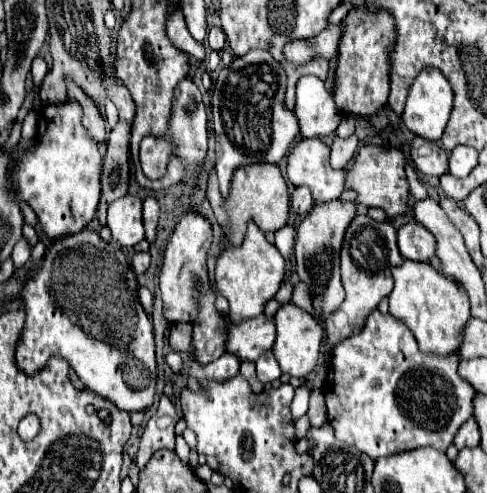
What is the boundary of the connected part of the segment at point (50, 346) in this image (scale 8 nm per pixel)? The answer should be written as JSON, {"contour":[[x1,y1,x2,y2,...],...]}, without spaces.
{"contour":[[82,230,52,242,38,270,28,276,22,292,22,298,26,300,26,324,16,350,18,366,26,374,34,374,46,366,50,356,60,356,76,370,88,390,108,398,120,410,148,410,156,392,154,332,152,322,138,300,136,288,138,282,136,274,130,270,130,260,116,242,108,244,92,230]]}

